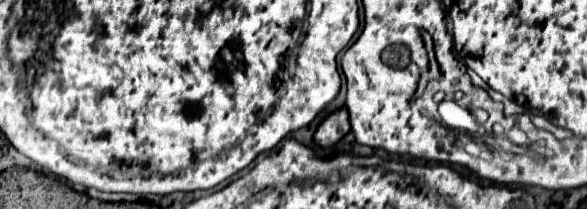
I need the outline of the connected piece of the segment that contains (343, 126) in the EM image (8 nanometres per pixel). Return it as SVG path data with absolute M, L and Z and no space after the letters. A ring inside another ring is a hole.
M339 109L333 115L329 115L327 119L323 119L323 123L317 127L317 131L315 131L315 143L321 145L321 147L331 147L339 139L343 139L347 133L349 133L347 111Z

